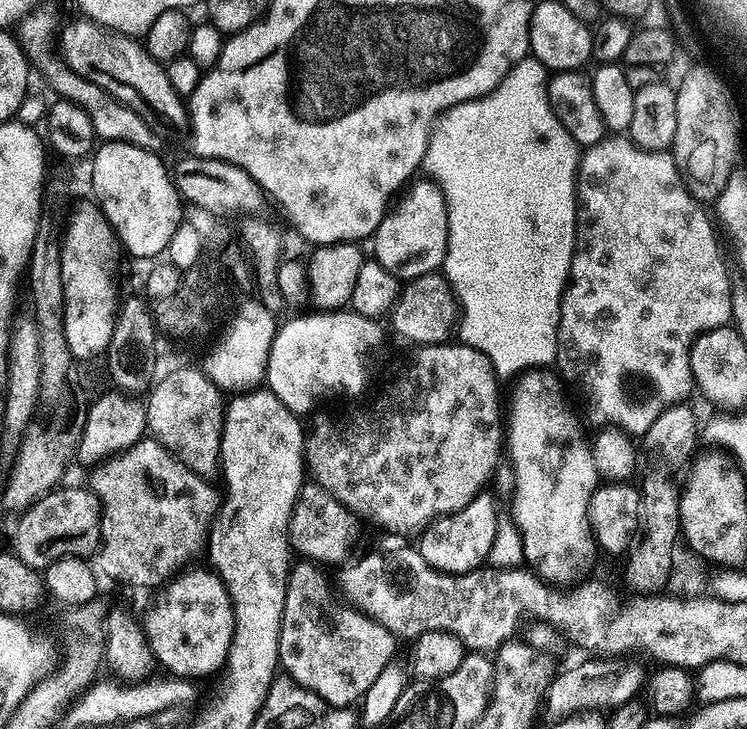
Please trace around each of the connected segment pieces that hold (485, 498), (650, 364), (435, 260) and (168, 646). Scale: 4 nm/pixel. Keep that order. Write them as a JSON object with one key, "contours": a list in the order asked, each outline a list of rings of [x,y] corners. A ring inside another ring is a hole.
{"contours":[[[[485,490],[462,506],[462,510],[458,510],[460,516],[455,512],[440,516],[419,533],[418,538],[424,543],[422,555],[425,562],[439,572],[464,573],[481,567],[487,561],[498,526],[498,504],[492,501],[490,492]]],[[[612,134],[597,144],[587,145],[580,157],[578,173],[578,243],[572,255],[570,283],[564,289],[560,303],[560,329],[556,348],[556,364],[565,377],[573,376],[584,387],[590,403],[596,407],[598,415],[609,425],[624,429],[633,438],[643,437],[654,426],[658,414],[662,414],[674,404],[687,401],[694,392],[690,354],[692,343],[703,332],[723,328],[731,321],[731,278],[730,268],[724,265],[716,232],[712,229],[713,217],[704,213],[705,205],[693,196],[676,164],[671,151],[646,152],[624,134]]],[[[417,179],[395,201],[394,207],[385,215],[382,223],[376,227],[374,239],[371,241],[372,248],[376,251],[373,252],[375,260],[391,276],[397,278],[425,276],[428,272],[435,272],[443,265],[446,258],[448,203],[444,197],[443,189],[435,180],[423,179]]],[[[193,567],[191,570],[184,570],[179,573],[175,578],[168,581],[167,584],[163,585],[160,597],[156,600],[156,605],[148,612],[148,617],[143,617],[142,627],[144,629],[144,635],[148,638],[148,644],[152,647],[152,654],[157,665],[160,664],[165,668],[165,673],[171,674],[176,678],[197,678],[196,676],[208,676],[211,672],[216,672],[225,667],[228,663],[228,651],[232,646],[232,639],[236,634],[236,614],[232,609],[232,599],[228,596],[228,588],[224,585],[223,581],[220,580],[219,576],[216,575],[215,571],[207,570],[203,572],[202,569]]]]}

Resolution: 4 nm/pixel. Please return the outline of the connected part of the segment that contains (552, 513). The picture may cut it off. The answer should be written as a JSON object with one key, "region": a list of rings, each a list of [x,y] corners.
{"region":[[[530,370],[526,372],[520,379],[520,385],[516,388],[516,393],[512,396],[512,421],[506,424],[506,448],[512,451],[512,468],[516,471],[516,493],[512,496],[510,509],[512,519],[514,519],[524,539],[524,559],[535,570],[536,574],[543,579],[553,582],[558,586],[568,586],[573,582],[579,581],[581,578],[587,577],[588,572],[592,568],[592,563],[598,557],[598,549],[596,547],[596,539],[592,536],[592,530],[588,527],[588,507],[590,506],[590,498],[594,494],[594,490],[601,483],[602,477],[596,472],[594,466],[594,458],[592,457],[592,449],[590,447],[589,437],[584,437],[584,428],[580,425],[578,417],[572,413],[572,408],[568,405],[568,400],[564,397],[564,388],[560,385],[561,377],[559,375],[551,376],[548,370]]]}

